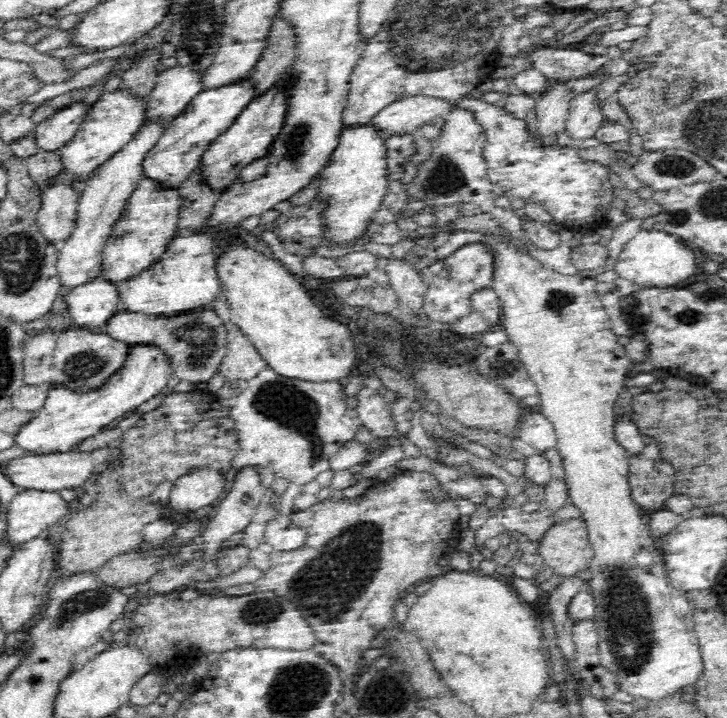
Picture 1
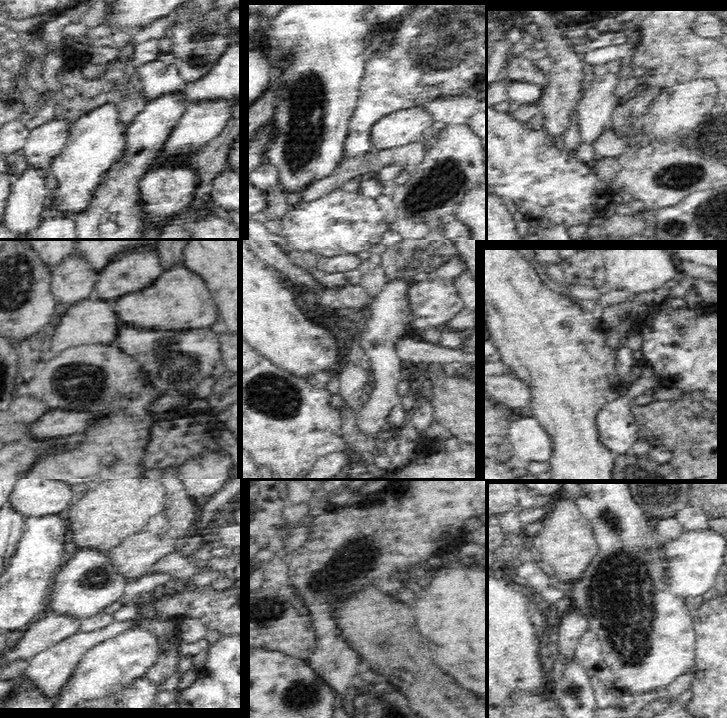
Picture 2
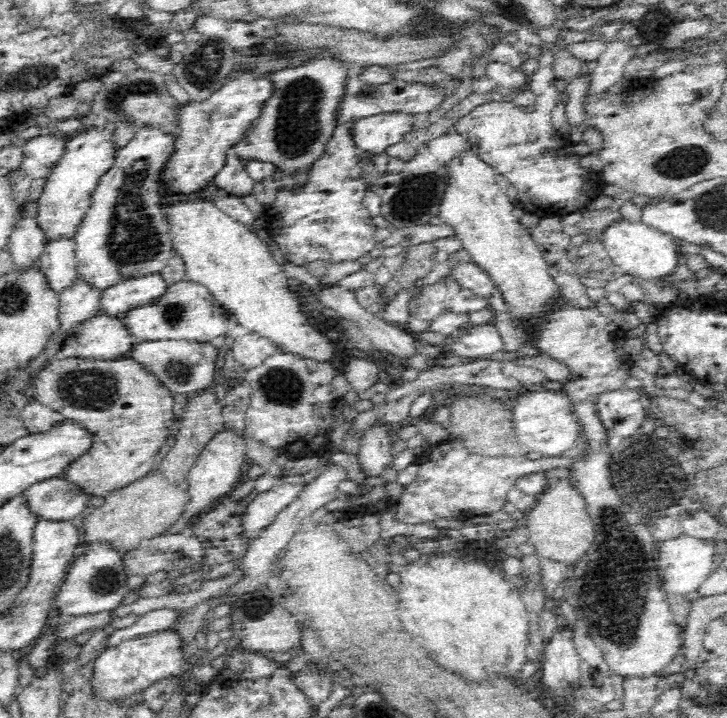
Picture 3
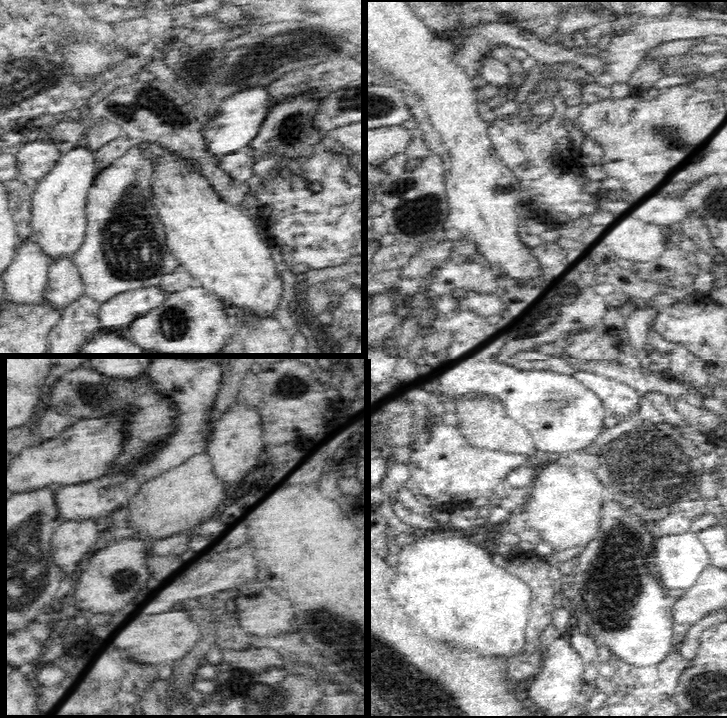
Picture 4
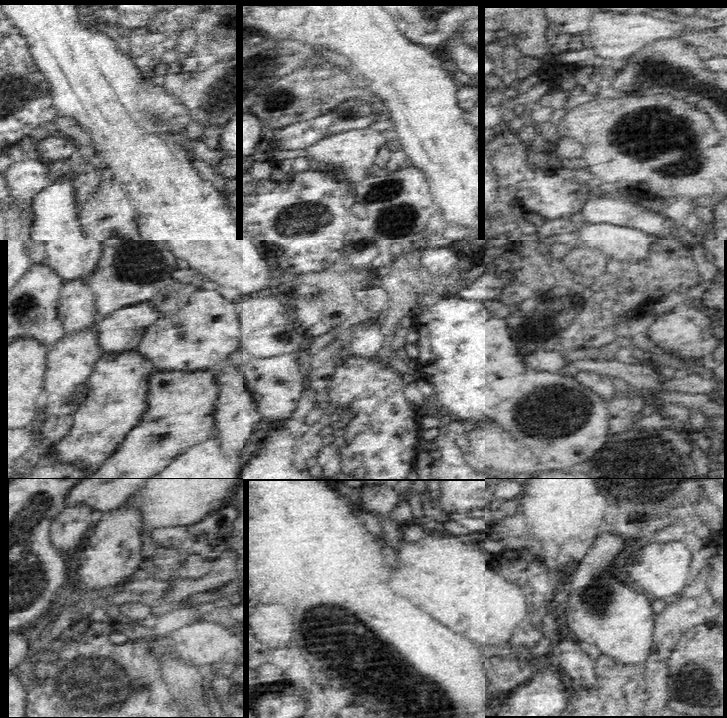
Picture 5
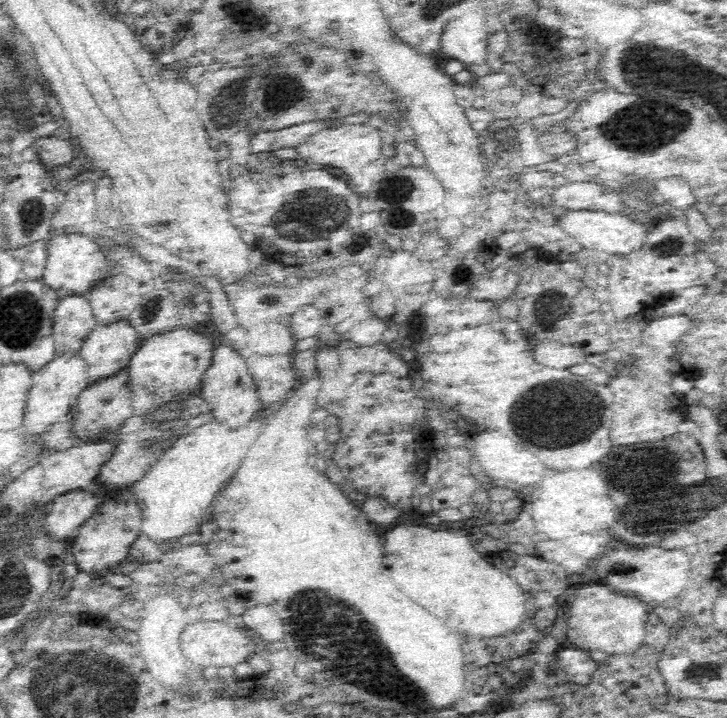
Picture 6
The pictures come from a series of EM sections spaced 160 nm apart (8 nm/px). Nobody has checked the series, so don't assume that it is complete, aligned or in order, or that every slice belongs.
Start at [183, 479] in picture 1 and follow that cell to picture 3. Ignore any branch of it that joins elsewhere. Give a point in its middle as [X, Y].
[219, 465]

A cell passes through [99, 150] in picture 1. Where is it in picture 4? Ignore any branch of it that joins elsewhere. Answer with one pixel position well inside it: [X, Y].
[60, 203]

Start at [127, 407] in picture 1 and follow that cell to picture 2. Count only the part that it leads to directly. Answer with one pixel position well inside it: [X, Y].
[55, 423]

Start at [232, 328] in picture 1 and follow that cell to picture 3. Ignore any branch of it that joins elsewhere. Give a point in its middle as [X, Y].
[251, 350]

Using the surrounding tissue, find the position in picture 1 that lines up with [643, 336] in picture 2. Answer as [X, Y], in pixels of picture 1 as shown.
[653, 326]

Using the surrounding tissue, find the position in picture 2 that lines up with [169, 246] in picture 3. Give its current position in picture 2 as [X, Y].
[164, 247]

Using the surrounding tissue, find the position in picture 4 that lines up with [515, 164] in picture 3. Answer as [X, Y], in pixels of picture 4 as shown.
[524, 172]

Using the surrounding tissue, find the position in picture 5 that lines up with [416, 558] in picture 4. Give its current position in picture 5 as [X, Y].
[420, 568]

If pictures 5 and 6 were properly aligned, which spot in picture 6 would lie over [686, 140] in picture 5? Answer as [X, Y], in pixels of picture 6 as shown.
[686, 132]

